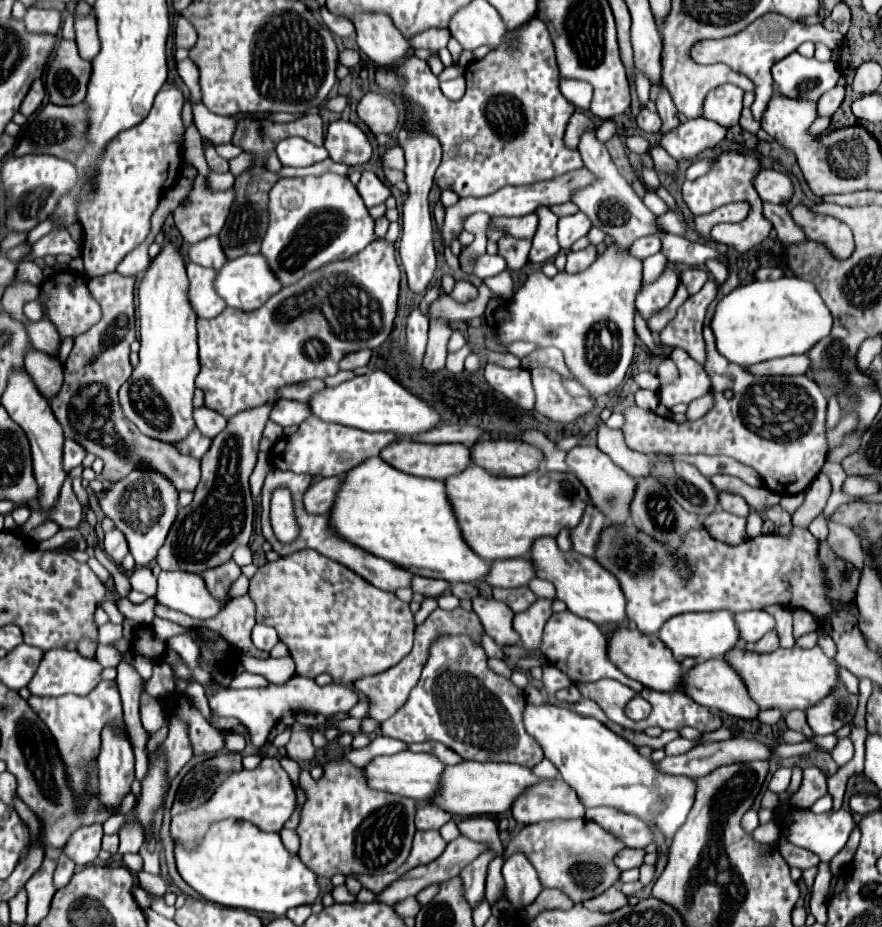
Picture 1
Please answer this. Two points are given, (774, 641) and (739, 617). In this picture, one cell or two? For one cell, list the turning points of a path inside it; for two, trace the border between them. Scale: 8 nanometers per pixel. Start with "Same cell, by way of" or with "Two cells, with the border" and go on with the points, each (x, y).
Two cells, with the border (744, 644), (750, 642), (757, 642), (758, 640), (762, 639), (762, 636), (765, 636), (768, 632), (771, 632), (773, 631), (773, 629), (775, 629)

